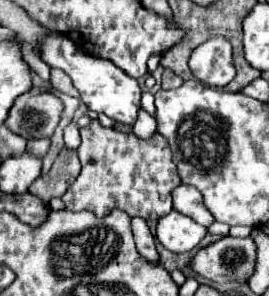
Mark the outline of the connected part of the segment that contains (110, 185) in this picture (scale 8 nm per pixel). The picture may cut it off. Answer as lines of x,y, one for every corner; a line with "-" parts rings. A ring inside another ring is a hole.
92,120
88,126
80,128
80,136
82,144
78,156
82,172
62,196
66,210
90,210
100,218
112,208
118,208
144,220
158,220
172,210
170,192
180,184
180,178
172,162
170,146
160,134
142,140
116,128
104,128
98,120

